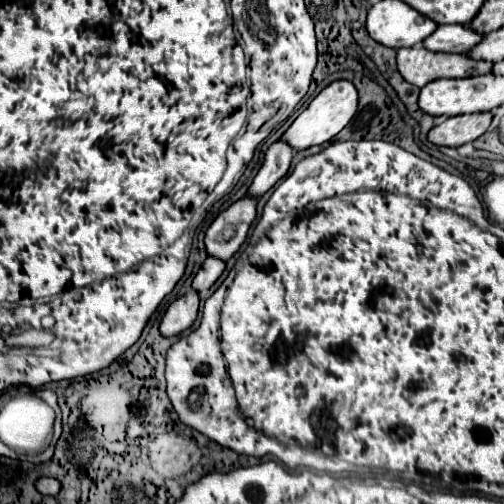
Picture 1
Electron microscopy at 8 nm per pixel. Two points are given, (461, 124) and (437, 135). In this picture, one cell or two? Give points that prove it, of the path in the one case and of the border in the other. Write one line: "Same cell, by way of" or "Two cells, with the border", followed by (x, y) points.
Same cell, by way of (448, 126)

